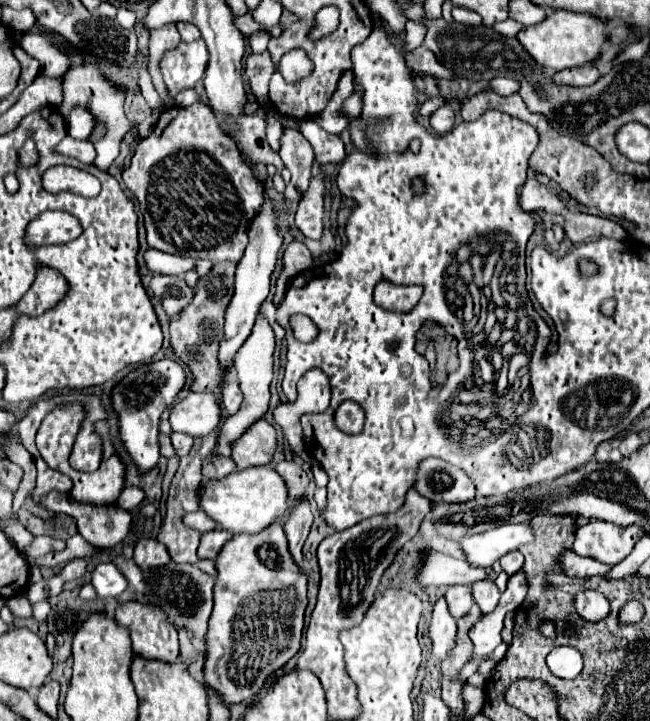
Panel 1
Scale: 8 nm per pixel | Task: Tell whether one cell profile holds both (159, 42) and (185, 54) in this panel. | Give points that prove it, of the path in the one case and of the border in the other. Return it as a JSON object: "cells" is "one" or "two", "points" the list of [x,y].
{"cells":"two","points":[[173,99],[169,95],[167,86],[164,83],[160,63],[164,55],[179,47],[181,42]]}

